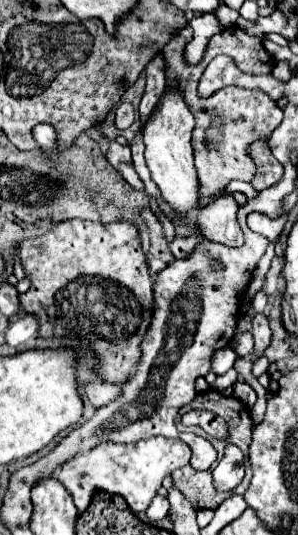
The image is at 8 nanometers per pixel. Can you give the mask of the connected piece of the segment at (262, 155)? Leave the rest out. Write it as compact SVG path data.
M254 141L250 143L250 157L256 163L256 175L252 177L252 187L256 191L262 191L274 183L280 181L282 177L282 167L270 153L268 145L264 141Z

